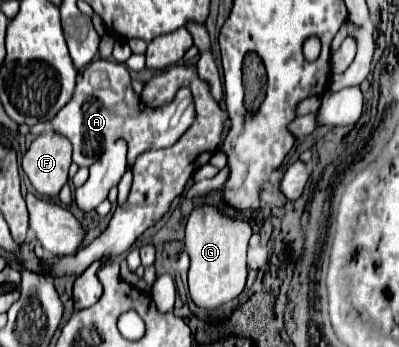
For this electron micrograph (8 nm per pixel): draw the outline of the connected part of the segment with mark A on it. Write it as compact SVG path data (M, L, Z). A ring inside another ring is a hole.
M98 59L90 63L78 77L74 97L68 105L52 119L52 129L66 137L72 147L72 161L78 167L90 167L94 161L100 159L104 149L118 137L124 137L127 142L127 165L134 165L136 157L146 149L162 149L174 145L182 133L194 121L194 103L192 93L188 89L180 89L176 99L170 105L160 109L146 109L140 103L140 97L134 95L130 85L130 73L122 63ZM126 75L128 75L128 89L126 89Z

